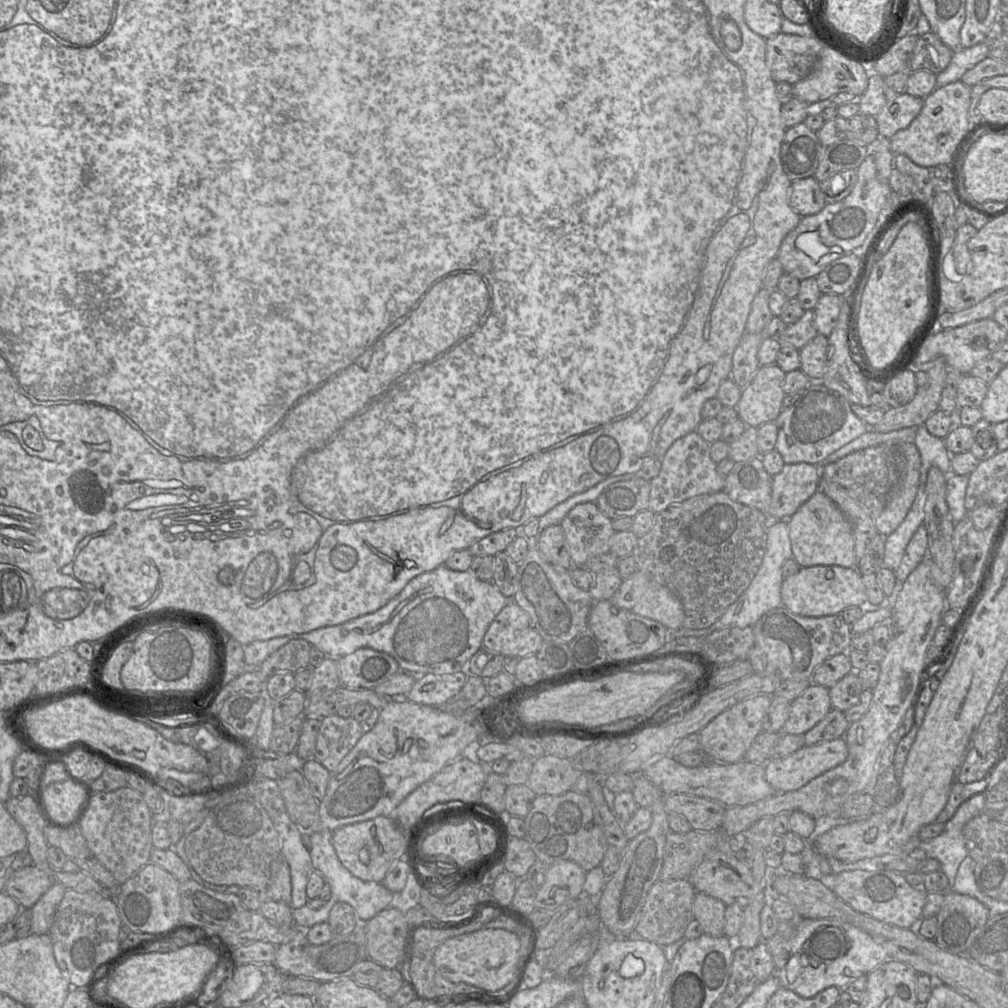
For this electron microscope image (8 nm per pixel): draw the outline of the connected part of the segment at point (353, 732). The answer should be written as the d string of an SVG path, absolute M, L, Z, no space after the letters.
M326 716L321 719L314 758L329 772L334 772L362 735L361 723L353 717Z

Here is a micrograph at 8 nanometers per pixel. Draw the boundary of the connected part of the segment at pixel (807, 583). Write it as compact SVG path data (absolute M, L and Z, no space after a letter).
M838 565L801 567L796 574L783 578L781 598L785 608L803 617L841 615L849 607L867 605L865 585L857 568Z

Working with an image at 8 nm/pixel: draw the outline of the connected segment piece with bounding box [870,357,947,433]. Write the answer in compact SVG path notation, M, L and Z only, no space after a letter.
M944 357L935 358L928 363L927 382L917 388L913 399L905 405L886 410L882 420L870 428L884 433L924 425L929 416L939 409L946 376L947 363Z

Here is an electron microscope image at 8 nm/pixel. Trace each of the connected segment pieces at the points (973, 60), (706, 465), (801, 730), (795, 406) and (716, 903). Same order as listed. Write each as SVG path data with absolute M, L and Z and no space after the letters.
M984 40L972 47L960 47L953 50L952 58L947 67L936 74L936 87L960 80L966 71L989 55L991 41Z
M697 431L677 439L665 453L659 474L649 481L649 509L660 513L674 504L691 497L723 491L725 476L717 471L717 463L710 456L710 444Z
M811 683L791 702L789 717L782 733L804 735L821 721L833 709L829 690L830 688Z
M810 380L810 383L807 385L807 387L805 387L804 389L802 389L801 391L795 394L799 394L799 398L797 399L797 401L794 402L789 407L784 407L780 412L780 414L778 415L778 417L775 419L775 421L773 421L778 428L778 437L777 437L775 449L781 454L786 464L805 462L814 465L821 465L829 455L831 455L832 453L843 447L844 445L848 444L852 440L856 439L857 437L859 437L869 429L867 424L854 414L854 412L851 409L851 403L848 401L848 399L846 399L839 392L826 387L821 381Z
M697 892L693 902L693 916L704 933L718 937L724 934L726 907L721 900Z

